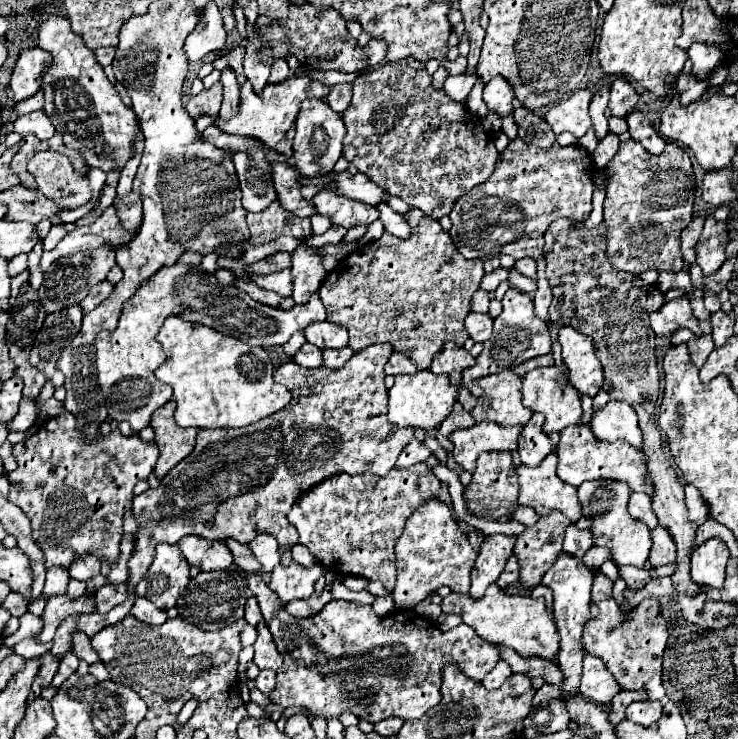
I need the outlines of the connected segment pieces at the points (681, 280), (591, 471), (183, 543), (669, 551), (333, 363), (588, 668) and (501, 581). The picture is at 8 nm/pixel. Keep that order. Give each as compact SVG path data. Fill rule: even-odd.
M682 269L682 271L678 271L678 273L660 273L656 285L658 285L658 289L660 289L662 293L668 293L670 289L682 289L682 291L686 291L686 293L692 293L692 291L694 291L686 269Z
M574 425L566 427L566 431L560 433L560 441L556 445L556 455L558 455L558 475L566 483L578 487L584 481L592 479L612 479L612 481L622 481L630 485L634 493L646 493L654 497L654 485L648 479L648 457L630 447L628 443L602 443L594 437L588 425Z
M188 535L178 541L178 547L184 553L186 561L198 567L200 571L228 569L232 565L232 553L220 541L210 541L210 539L202 539L196 535Z
M654 527L650 529L650 537L652 537L652 551L650 551L650 563L652 567L660 567L666 563L676 561L676 543L670 535L670 531L666 527Z
M344 347L344 349L340 349L340 351L334 351L334 349L324 351L324 365L330 367L330 369L340 369L340 367L344 367L344 363L346 363L354 353L356 353L356 351L354 351L352 347Z
M584 655L584 669L580 675L580 693L596 703L610 703L612 697L620 691L616 679L606 671L604 663L598 657Z
M512 555L512 557L508 559L508 563L506 563L506 567L504 567L504 571L500 573L500 577L498 577L496 583L498 583L500 589L504 589L506 585L516 583L518 577L520 577L520 565L518 565L518 559Z

